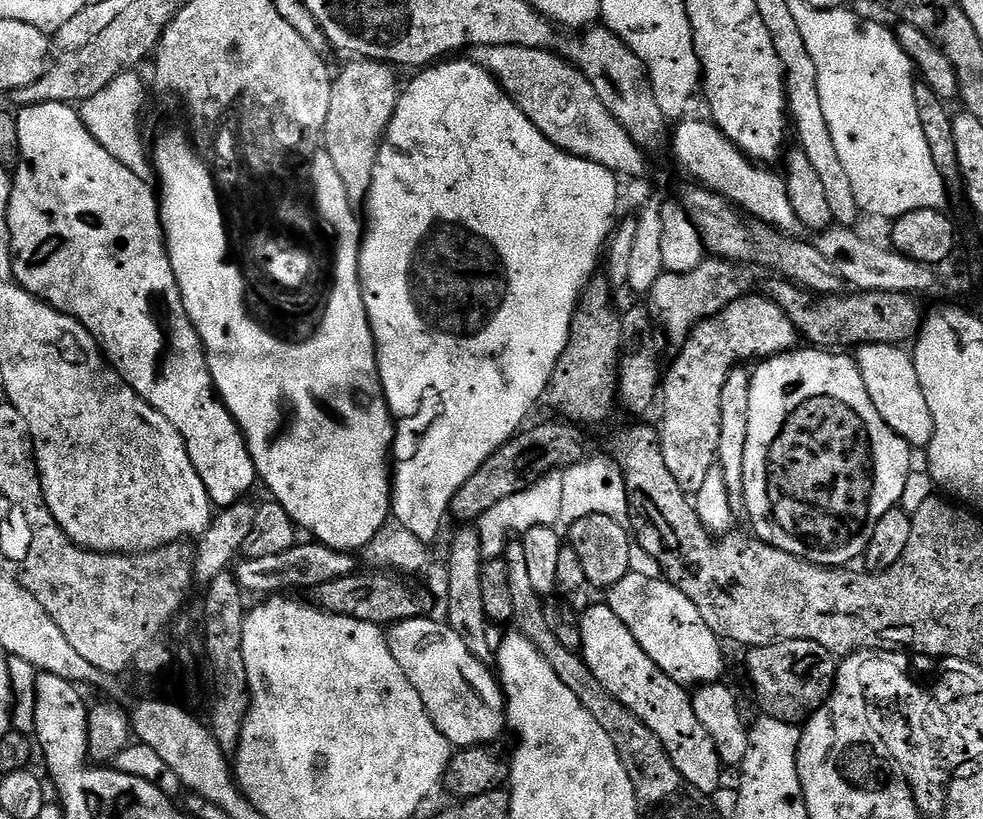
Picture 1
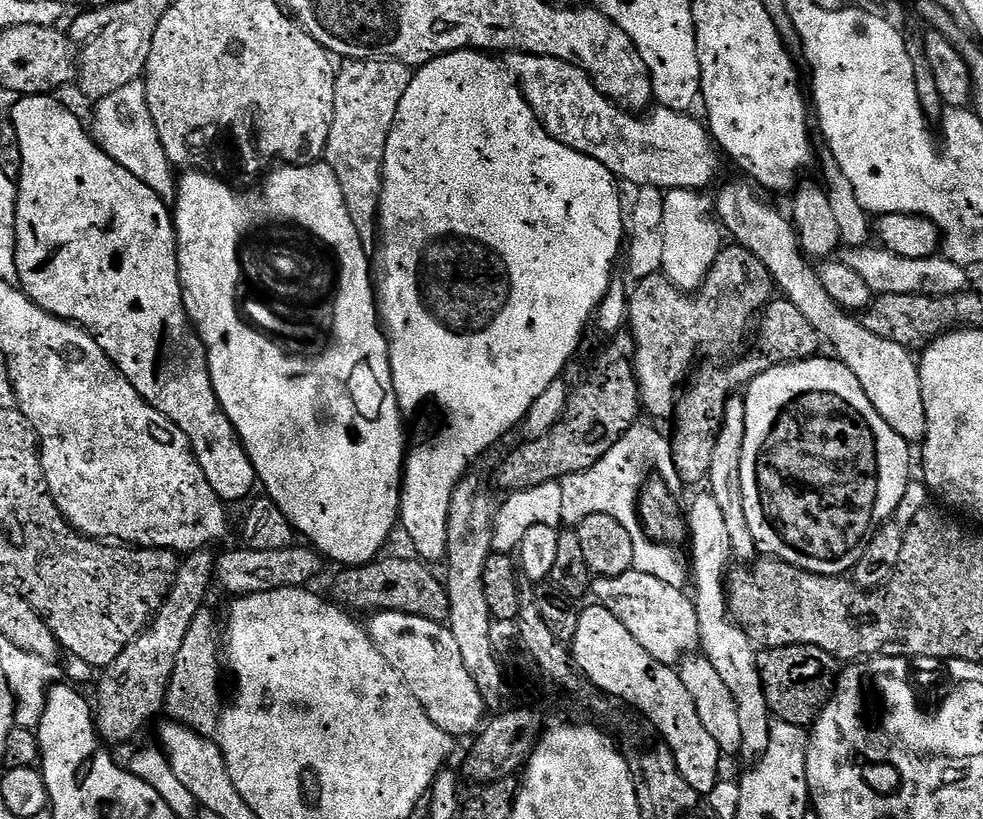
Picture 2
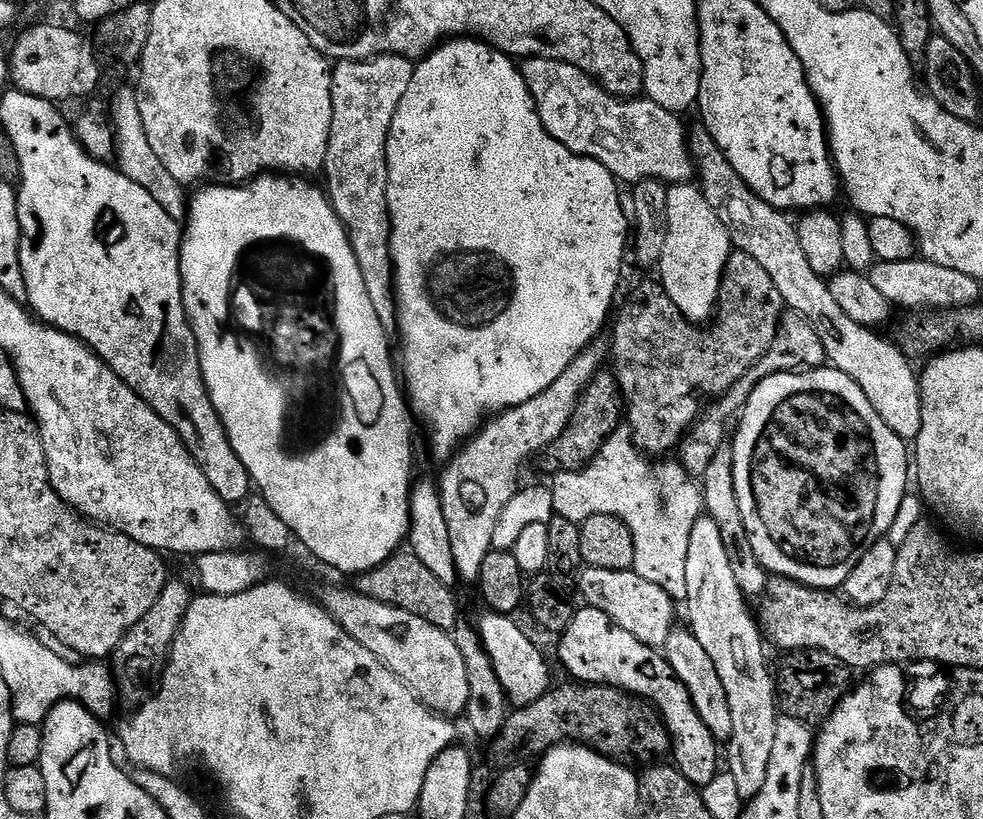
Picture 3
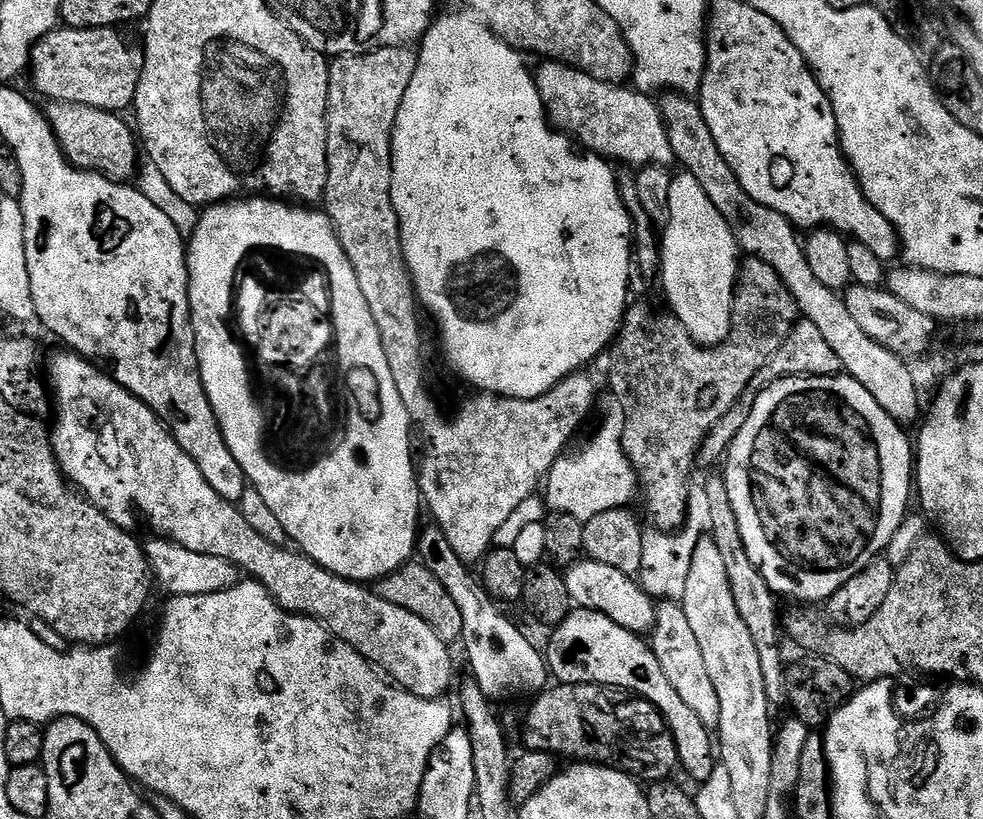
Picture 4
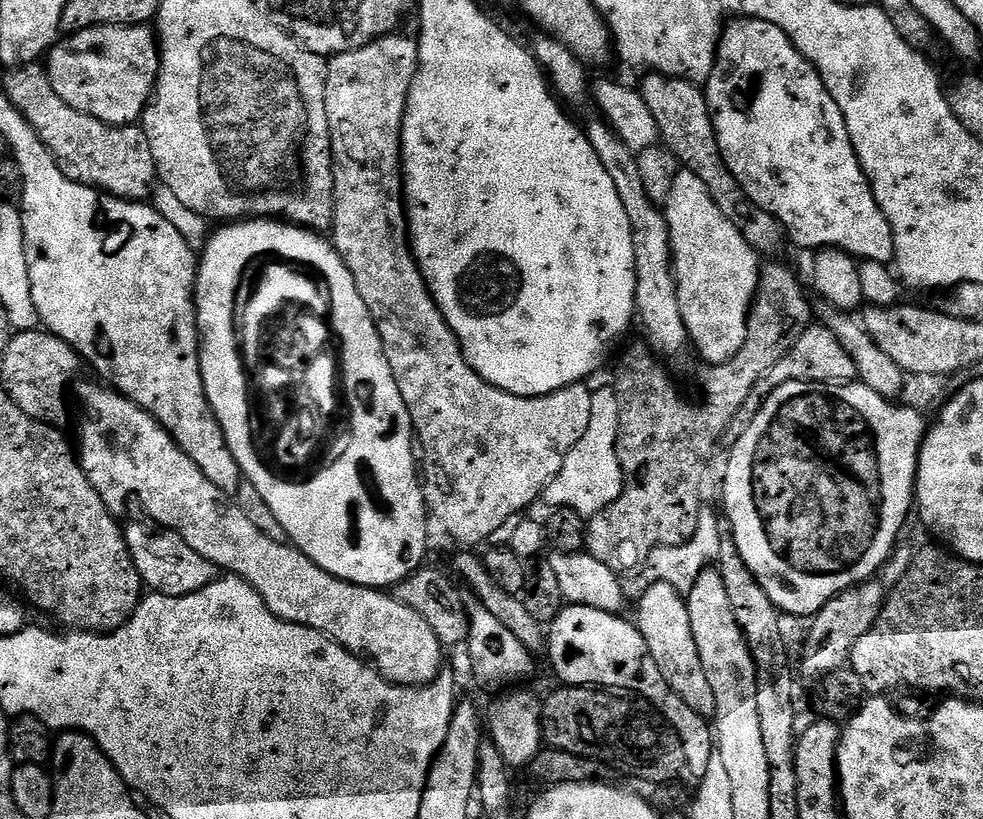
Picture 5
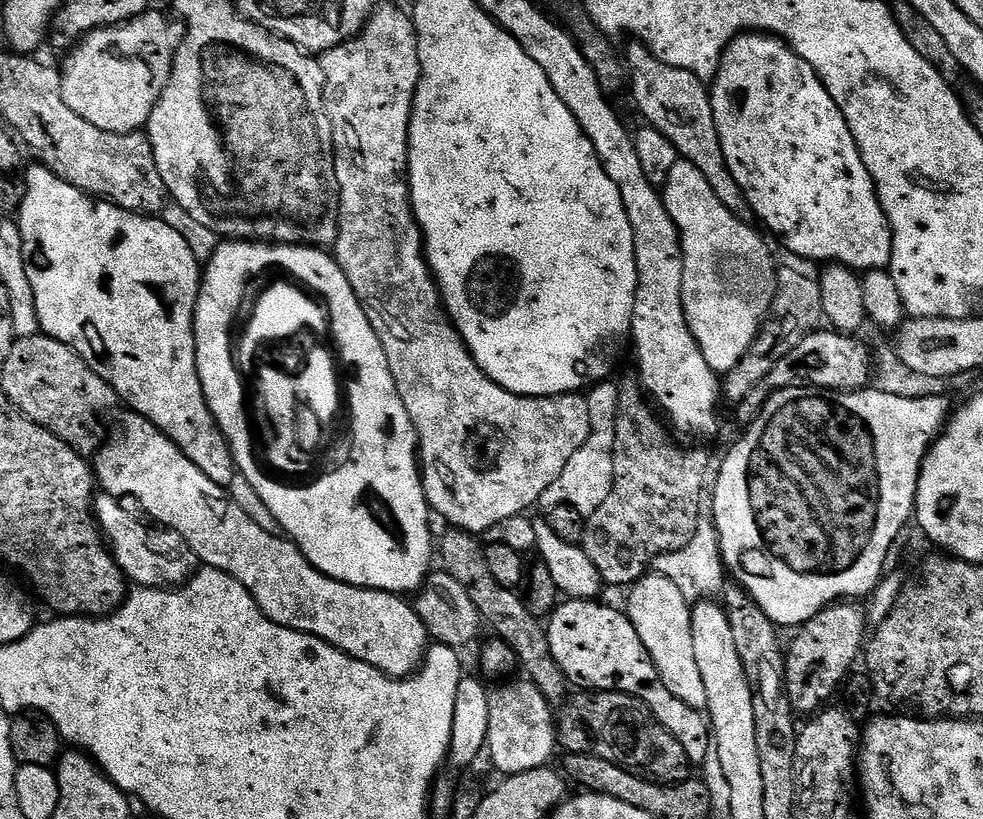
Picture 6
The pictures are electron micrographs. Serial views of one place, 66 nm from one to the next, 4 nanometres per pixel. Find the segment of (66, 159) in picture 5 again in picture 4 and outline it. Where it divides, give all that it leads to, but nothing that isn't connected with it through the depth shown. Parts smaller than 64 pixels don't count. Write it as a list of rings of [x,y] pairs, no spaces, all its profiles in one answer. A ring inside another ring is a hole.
[[[61,100],[51,101],[47,105],[46,115],[64,155],[76,167],[121,182],[131,181],[137,175],[142,163],[142,148],[133,125],[129,121],[128,125],[123,115],[94,106],[67,104]]]

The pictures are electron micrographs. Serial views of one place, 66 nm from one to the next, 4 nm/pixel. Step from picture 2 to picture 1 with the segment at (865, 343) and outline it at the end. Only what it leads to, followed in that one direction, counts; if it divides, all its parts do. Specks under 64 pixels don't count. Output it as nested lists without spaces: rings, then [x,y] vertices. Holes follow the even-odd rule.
[[[861,344],[855,349],[854,359],[860,367],[862,380],[866,382],[870,402],[874,402],[874,410],[882,414],[882,422],[886,422],[894,434],[901,436],[909,448],[924,450],[934,438],[934,418],[918,382],[916,361],[904,351],[903,347],[894,344]]]

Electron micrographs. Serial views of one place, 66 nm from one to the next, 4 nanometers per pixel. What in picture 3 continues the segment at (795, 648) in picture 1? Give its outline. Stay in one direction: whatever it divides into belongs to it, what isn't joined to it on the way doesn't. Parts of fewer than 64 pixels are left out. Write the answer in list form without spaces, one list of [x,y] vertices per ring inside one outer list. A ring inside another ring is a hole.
[[[813,648],[806,652],[790,652],[783,658],[785,660],[781,662],[780,669],[774,672],[779,711],[809,726],[823,725],[848,695],[853,683],[853,669],[838,658]]]

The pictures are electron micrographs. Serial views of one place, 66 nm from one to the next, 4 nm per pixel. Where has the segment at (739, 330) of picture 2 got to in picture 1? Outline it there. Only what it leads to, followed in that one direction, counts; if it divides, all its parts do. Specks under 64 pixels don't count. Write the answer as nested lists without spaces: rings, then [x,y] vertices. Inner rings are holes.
[[[706,258],[689,272],[664,271],[654,282],[652,291],[647,293],[646,304],[650,315],[657,325],[664,327],[663,335],[675,342],[683,342],[689,332],[703,320],[710,320],[732,302],[749,295],[752,288],[753,269],[734,260]]]

